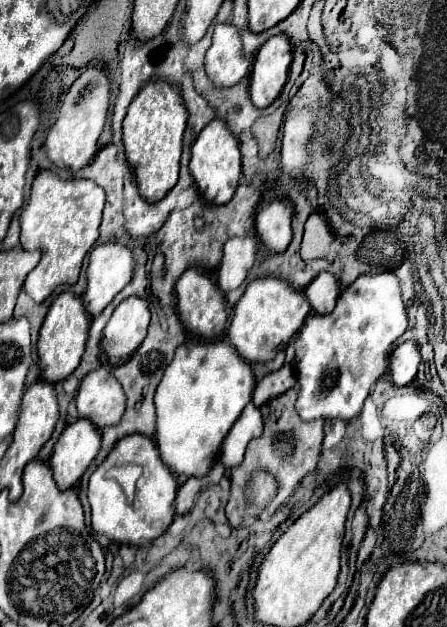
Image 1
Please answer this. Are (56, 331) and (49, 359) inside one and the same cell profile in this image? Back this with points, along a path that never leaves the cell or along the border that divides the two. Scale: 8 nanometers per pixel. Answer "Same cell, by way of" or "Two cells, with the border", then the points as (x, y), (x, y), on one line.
Same cell, by way of (52, 345)

